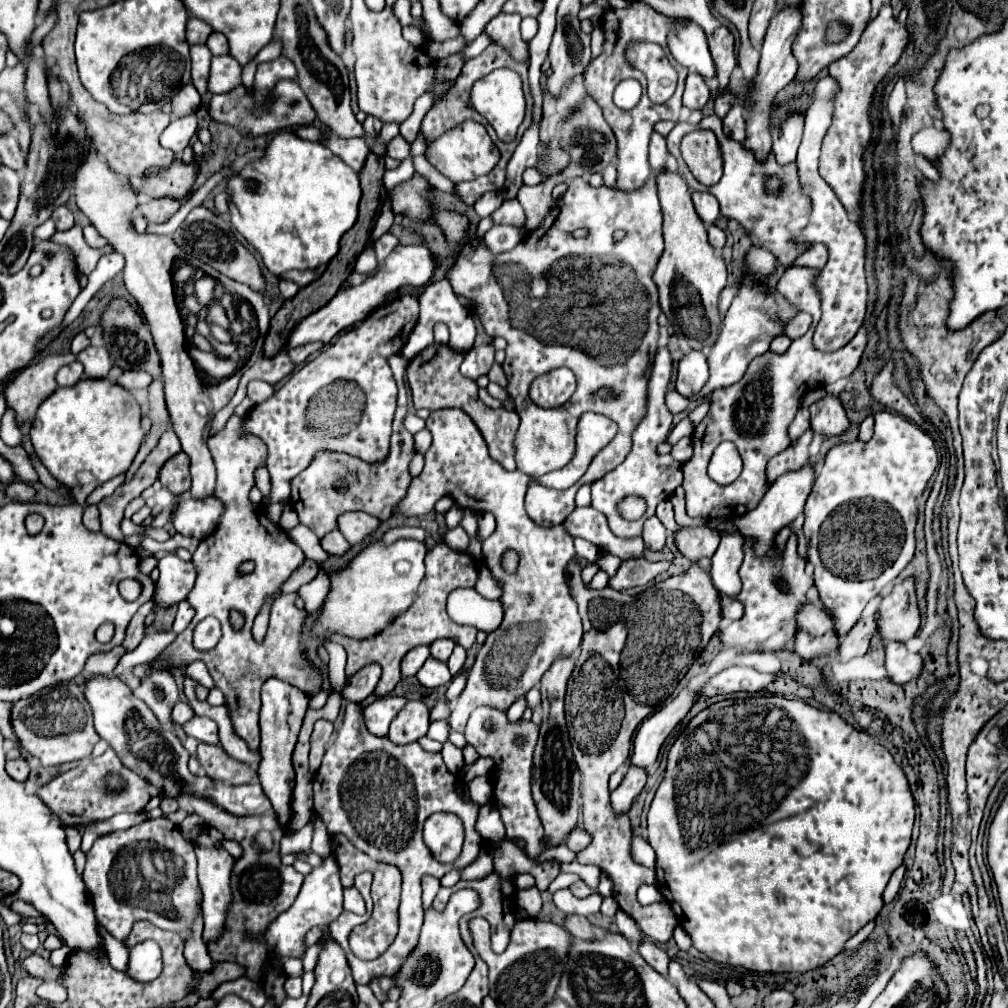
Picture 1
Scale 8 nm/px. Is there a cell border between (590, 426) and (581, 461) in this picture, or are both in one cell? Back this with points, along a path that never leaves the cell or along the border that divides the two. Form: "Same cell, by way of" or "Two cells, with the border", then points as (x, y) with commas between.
Same cell, by way of (582, 444)

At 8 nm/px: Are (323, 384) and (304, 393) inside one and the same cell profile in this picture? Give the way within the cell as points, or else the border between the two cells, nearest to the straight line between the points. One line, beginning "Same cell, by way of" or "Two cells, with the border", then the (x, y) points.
Same cell, by way of (313, 385)

